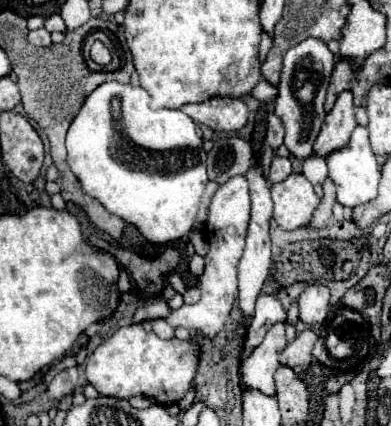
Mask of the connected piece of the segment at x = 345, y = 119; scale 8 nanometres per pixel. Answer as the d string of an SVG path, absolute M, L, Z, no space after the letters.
M342 92L338 96L334 108L326 114L322 130L314 144L314 156L326 158L328 154L344 148L344 144L348 144L354 128L356 128L356 120L354 120L352 94Z

